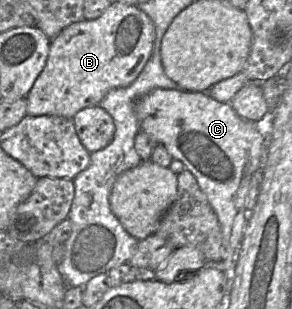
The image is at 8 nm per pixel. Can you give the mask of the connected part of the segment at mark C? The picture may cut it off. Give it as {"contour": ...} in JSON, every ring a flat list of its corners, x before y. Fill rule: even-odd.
{"contour":[[156,88,156,89,152,90,152,91,150,91,149,93,145,94,144,96,140,97,137,100,137,102,135,103,134,109,135,109,135,114,137,116,138,122,139,122,140,132,144,132,147,135,149,135,157,144,163,145,166,148,166,150,168,151,168,153,172,156,172,158,180,160,184,164,185,168,187,170,189,170,194,175,194,177,196,178,197,183,198,183,200,189,206,195,207,200,208,200,211,208,213,209,214,213,217,216,218,222,219,222,220,227,221,227,221,233,222,233,222,247,223,247,222,248,222,256,223,256,222,262,221,262,220,265,209,265,209,266,217,266,217,267,220,267,220,268,224,269,226,272,231,272,233,267,234,267,234,265,235,265,236,257,238,255,239,248,240,248,240,245,241,245,241,241,242,241,243,236,244,236,244,230,245,230,245,227,246,227,249,215,250,215,250,211,245,206,245,199,246,199,248,190,250,188,250,183,251,183,252,177,253,177,253,175,255,173,261,173,262,168,263,168,263,166,265,165,265,162,266,162,266,148,268,146,268,142,269,142,269,140,271,138,271,134,272,134,272,123,271,123,272,122,272,112,268,110,268,112,264,115,263,119,260,120,260,121,248,121,248,120,245,120,245,119,241,118,235,112,234,108,231,106,230,103,218,102,218,101,214,100,213,98,211,98,210,96,208,96,208,93,206,93,206,92,188,92,188,91,179,91,179,90,161,89,161,88]]}

